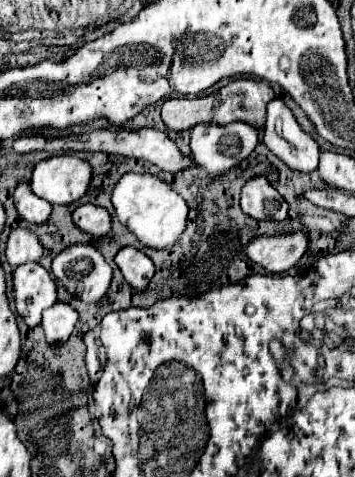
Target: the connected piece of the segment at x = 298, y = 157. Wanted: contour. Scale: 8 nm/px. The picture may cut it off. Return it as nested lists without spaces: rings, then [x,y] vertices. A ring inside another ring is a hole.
[[[272,99],[268,103],[264,145],[292,171],[310,173],[318,167],[318,143],[300,129],[292,111],[284,105],[282,99]]]

